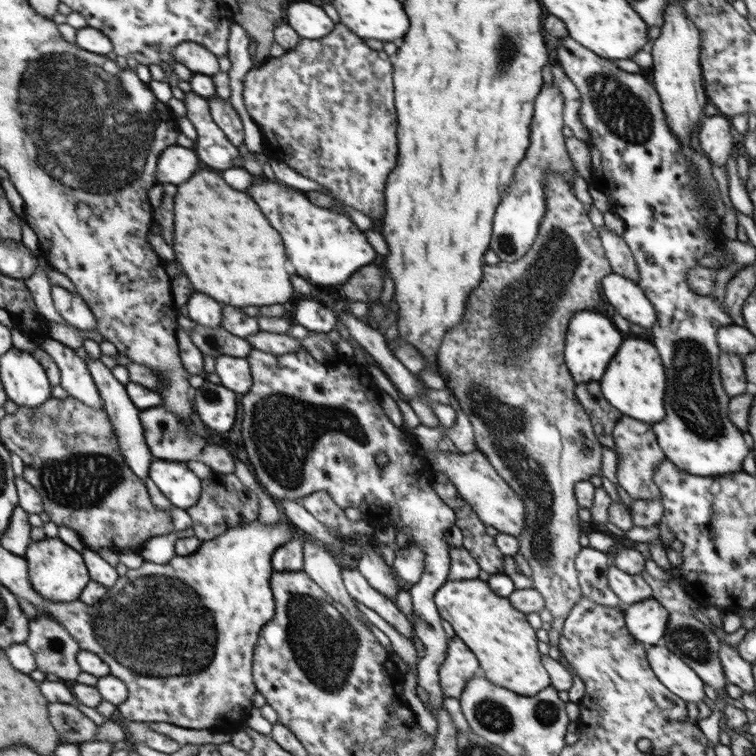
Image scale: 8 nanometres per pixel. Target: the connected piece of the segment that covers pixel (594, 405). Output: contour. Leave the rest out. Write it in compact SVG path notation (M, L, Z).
M598 382L577 384L575 395L578 397L584 411L588 413L593 424L593 431L600 444L616 452L613 430L618 419L623 414L604 400L604 395Z

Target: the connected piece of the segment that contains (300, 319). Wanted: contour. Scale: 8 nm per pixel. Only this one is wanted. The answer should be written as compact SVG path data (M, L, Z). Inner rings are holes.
M301 300L294 312L294 322L310 331L326 335L336 327L337 315L318 300Z

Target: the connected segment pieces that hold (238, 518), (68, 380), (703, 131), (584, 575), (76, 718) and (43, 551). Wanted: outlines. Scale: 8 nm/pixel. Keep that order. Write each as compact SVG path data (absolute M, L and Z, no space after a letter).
M212 471L202 480L199 502L187 508L192 519L194 534L203 542L220 536L238 525L256 521L259 515L258 493L245 485L234 473L222 474Z
M47 336L40 342L44 349L59 366L61 387L70 397L76 398L94 409L103 409L94 379L87 367L87 361L80 359L75 350Z
M720 114L707 116L700 126L700 146L706 154L706 158L716 166L726 165L734 149L730 124L730 119Z
M582 547L575 558L575 567L583 596L596 603L624 610L618 595L611 590L607 572L610 555L595 548Z
M52 702L50 705L52 724L64 736L65 743L86 744L96 741L96 723L84 715L74 704Z
M59 537L31 541L24 557L29 564L31 584L34 585L35 591L48 603L72 603L79 600L91 577L88 576L87 564L84 564L82 555L66 546Z

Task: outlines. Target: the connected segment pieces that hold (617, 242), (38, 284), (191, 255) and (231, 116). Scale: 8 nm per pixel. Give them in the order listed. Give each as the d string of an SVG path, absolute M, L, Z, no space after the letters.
M605 226L598 230L598 232L612 272L623 275L638 284L641 279L640 272L636 268L636 262L629 246L626 245L626 241L616 235L616 233L606 229Z
M37 265L34 275L27 278L26 283L32 291L36 310L40 316L43 316L44 320L74 327L58 314L51 295L52 280L46 277L46 273L40 269L40 265Z
M199 170L178 186L174 198L174 252L194 290L232 306L284 304L294 294L284 268L280 234L270 226L256 202L230 188L220 174Z
M215 95L210 96L208 100L214 123L234 147L240 147L244 141L243 123L237 110L231 105L230 99L222 100Z

